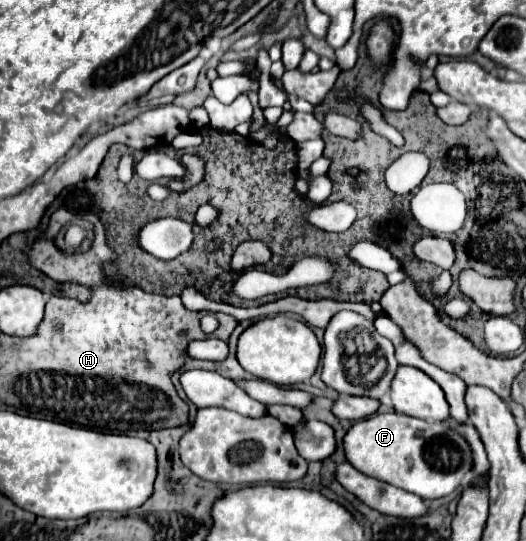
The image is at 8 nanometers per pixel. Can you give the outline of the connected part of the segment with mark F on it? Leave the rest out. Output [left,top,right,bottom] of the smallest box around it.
[344,414,474,500]

